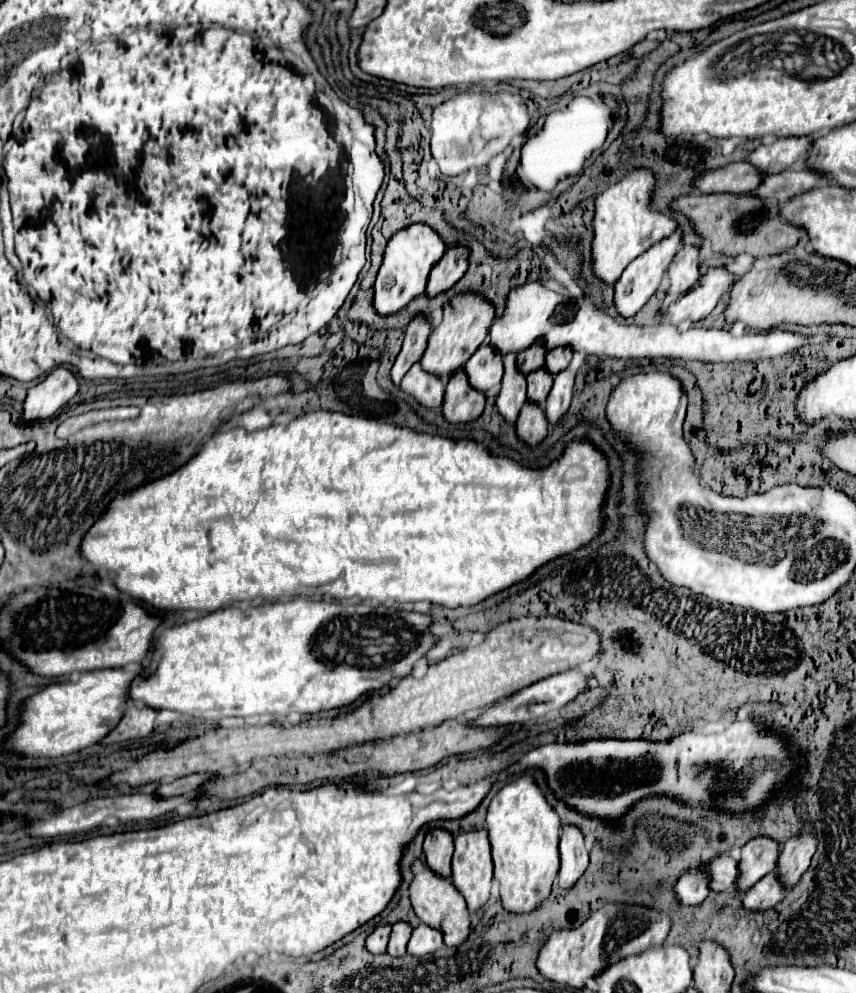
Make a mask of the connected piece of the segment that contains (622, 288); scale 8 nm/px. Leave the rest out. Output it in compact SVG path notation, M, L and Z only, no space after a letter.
M677 228L671 236L659 240L657 244L653 244L645 254L637 256L627 268L625 272L621 274L621 278L617 280L615 284L615 306L617 306L617 312L625 318L633 316L657 290L659 282L661 282L661 276L665 274L665 270L669 268L669 264L673 262L677 250L681 248L681 240L683 240L683 230Z

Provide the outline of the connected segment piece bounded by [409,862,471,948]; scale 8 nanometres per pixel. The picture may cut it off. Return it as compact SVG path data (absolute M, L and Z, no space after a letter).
M415 862L409 896L411 896L411 904L413 904L413 910L419 916L419 920L425 922L427 926L439 930L443 934L445 946L455 948L469 938L469 934L471 934L471 916L469 916L465 898L457 892L457 888L451 884L449 878L439 878L429 868L425 868L421 862Z

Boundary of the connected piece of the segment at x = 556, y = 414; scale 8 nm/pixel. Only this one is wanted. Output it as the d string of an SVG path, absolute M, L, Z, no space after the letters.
M565 368L555 376L553 388L545 400L545 416L549 418L551 424L559 422L559 418L567 412L573 396L573 386L575 386L575 370Z

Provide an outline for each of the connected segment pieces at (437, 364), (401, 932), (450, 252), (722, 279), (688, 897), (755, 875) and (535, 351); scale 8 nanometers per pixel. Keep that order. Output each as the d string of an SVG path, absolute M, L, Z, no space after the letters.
M459 292L455 294L445 306L443 306L443 320L439 326L433 328L429 336L427 350L423 352L421 366L425 372L437 374L441 380L447 380L453 372L463 368L463 364L473 356L473 352L481 346L481 342L487 338L489 328L495 320L495 308L493 302L489 302L483 294L473 292Z
M407 922L393 924L391 940L389 940L389 946L387 946L387 954L389 956L405 956L405 946L407 946L407 942L411 938L411 932L413 932L413 928Z
M453 246L447 248L443 258L433 266L427 282L427 294L435 296L443 290L449 290L465 272L469 266L469 248L465 246Z
M727 266L709 268L709 272L701 276L701 282L697 282L693 290L689 290L685 296L681 296L679 300L675 300L665 308L671 314L671 322L677 324L685 318L689 320L705 318L717 306L717 302L731 290L737 278L739 276L729 272Z
M691 868L689 872L685 872L677 880L673 892L675 892L679 904L683 904L683 906L699 906L709 894L707 874L703 870Z
M755 838L749 840L741 848L741 862L739 862L739 876L737 876L737 892L747 892L755 882L775 870L779 854L779 844L771 838Z
M537 338L537 342L533 342L533 346L525 348L523 352L519 352L517 356L517 364L521 368L523 374L529 374L537 368L541 368L545 364L545 354L547 354L547 348L545 348L545 340Z

